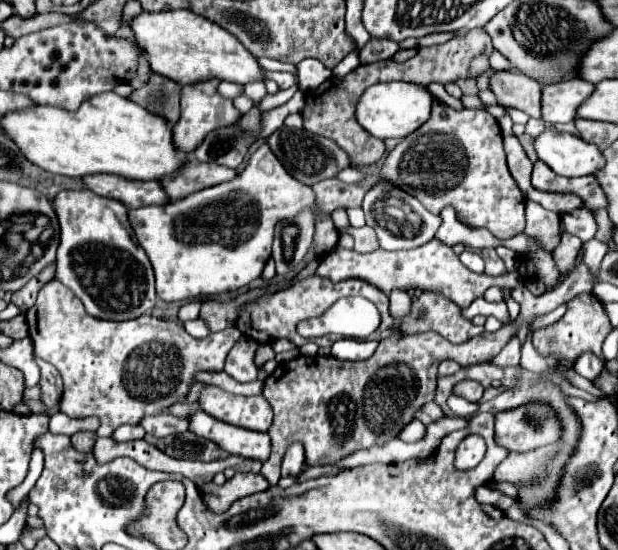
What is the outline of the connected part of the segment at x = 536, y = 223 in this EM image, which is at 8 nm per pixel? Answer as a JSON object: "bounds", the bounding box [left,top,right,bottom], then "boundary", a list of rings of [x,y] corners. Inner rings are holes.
{"bounds":[524,201,560,253],"boundary":[[[526,201],[526,229],[524,229],[524,235],[534,237],[536,245],[542,251],[552,253],[554,247],[560,245],[558,219],[560,219],[558,213],[552,213],[552,211],[540,207],[540,203]]]}

